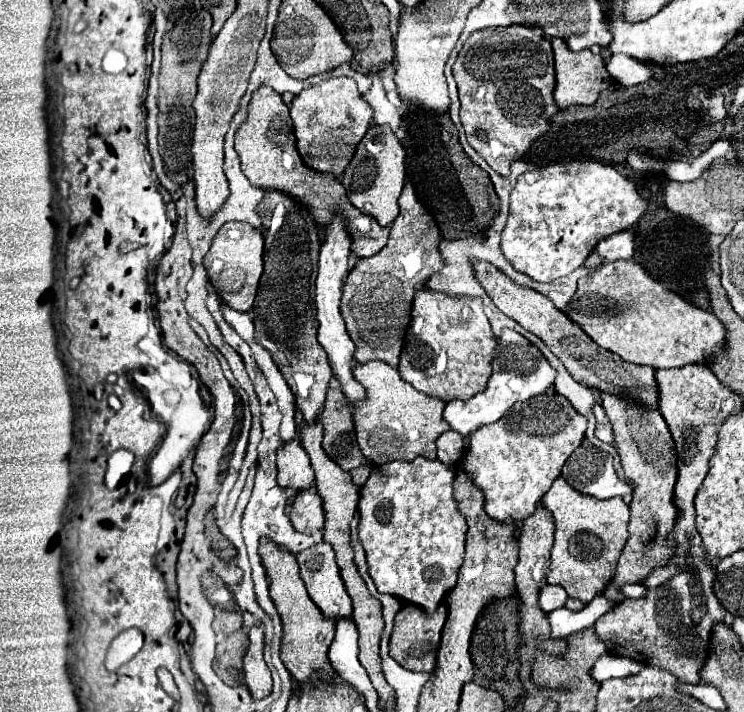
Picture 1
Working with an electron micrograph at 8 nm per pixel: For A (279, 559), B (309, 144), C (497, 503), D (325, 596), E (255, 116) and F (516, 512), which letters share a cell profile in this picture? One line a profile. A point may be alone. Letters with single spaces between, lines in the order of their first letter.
A
B
C F
D
E

